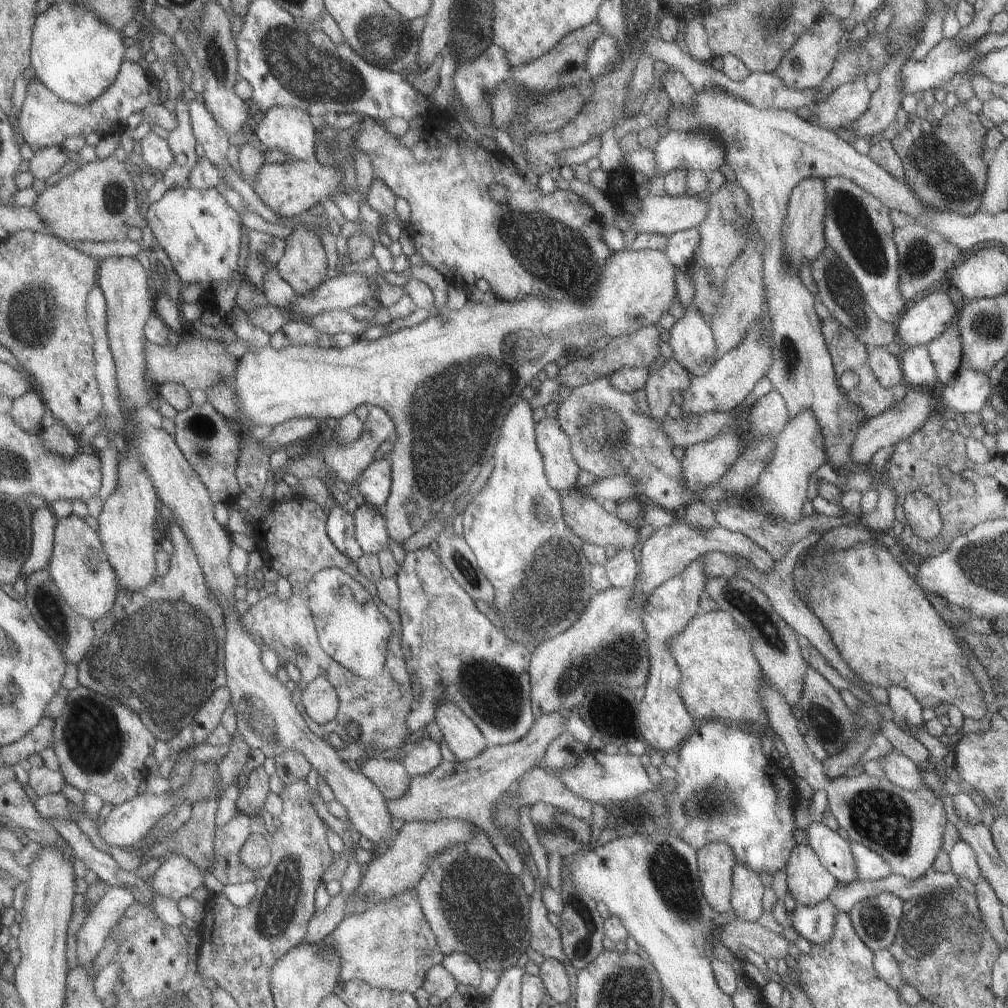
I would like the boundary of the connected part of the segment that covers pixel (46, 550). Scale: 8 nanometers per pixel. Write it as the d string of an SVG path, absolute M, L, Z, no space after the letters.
M48 503L35 511L33 553L30 555L23 570L22 578L25 580L37 570L49 568L59 522L59 518Z

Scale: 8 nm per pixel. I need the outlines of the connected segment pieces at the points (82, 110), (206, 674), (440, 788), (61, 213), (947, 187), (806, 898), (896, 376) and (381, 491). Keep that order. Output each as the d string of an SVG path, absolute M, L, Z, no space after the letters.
M126 59L117 81L101 97L85 105L62 100L38 77L34 78L28 86L28 95L21 107L18 122L25 140L38 152L53 146L62 147L64 140L72 136L110 132L116 124L126 124L136 112L162 104L160 98L160 89L150 72L137 62Z
M176 520L169 521L169 526L170 533L168 538L175 547L169 574L157 576L152 584L145 586L142 590L137 590L135 593L130 593L128 589L122 588L117 604L114 605L111 612L96 622L97 639L92 645L87 658L78 666L80 684L98 691L108 699L118 700L119 703L122 702L122 704L130 706L132 710L141 714L141 719L154 731L154 734L166 743L169 743L172 738L176 738L176 734L182 732L187 726L192 726L200 709L211 699L211 696L216 693L218 689L228 685L229 681L226 668L227 618L225 608L222 606L219 598L213 593L202 563L198 558L197 551L194 550L185 528L182 528L182 525Z
M568 710L543 714L536 718L536 724L520 741L490 747L480 756L460 764L444 761L430 774L413 777L410 790L401 799L388 800L390 812L394 818L400 818L405 823L437 821L446 817L473 821L478 829L489 835L493 846L505 859L509 869L521 877L524 870L521 854L495 827L493 806L501 800L501 795L505 791L513 789L514 782L520 780L530 769L541 766L547 745L562 732L567 732L565 724L567 715Z
M115 155L105 159L96 159L89 163L85 162L77 171L65 175L62 180L48 187L39 194L35 208L39 210L42 218L46 221L47 232L62 240L70 241L125 241L132 228L144 228L149 226L149 221L140 214L140 202L138 202L138 186L136 180L128 168L126 161L118 160Z
M960 102L952 109L946 109L940 120L932 117L921 119L915 113L909 115L908 124L898 131L891 141L894 150L901 156L905 168L905 183L922 202L930 202L936 207L948 209L963 217L973 215L980 210L987 179L988 157L983 150L983 138L987 128L980 123L978 114L968 111L965 104Z
M797 844L792 849L784 871L787 874L788 891L796 904L802 906L824 901L839 884L808 844Z
M885 347L868 348L867 353L868 364L883 387L892 388L903 384L900 357L890 353Z
M374 461L361 475L356 484L364 500L371 505L384 506L393 493L393 462Z

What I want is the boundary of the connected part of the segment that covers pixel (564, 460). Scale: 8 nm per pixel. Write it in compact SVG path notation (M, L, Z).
M554 417L536 423L537 447L548 484L559 493L576 487L581 466L571 453L571 442Z

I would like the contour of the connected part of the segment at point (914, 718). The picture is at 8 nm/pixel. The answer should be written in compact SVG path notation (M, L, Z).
M892 685L888 688L889 706L893 711L892 721L900 724L904 730L910 730L910 726L920 727L922 719L922 706L917 698L905 688Z

